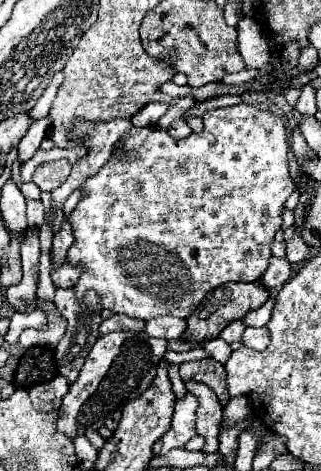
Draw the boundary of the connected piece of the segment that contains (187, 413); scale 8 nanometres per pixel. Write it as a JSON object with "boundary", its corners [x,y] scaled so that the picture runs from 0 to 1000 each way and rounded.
{"boundary":[[[579,839],[573,851],[548,856],[542,881],[536,881],[536,898],[530,911],[505,924],[505,958],[492,966],[517,966],[530,953],[542,949],[573,949],[579,936],[592,936],[611,924],[611,864],[617,851],[604,839]]]}

